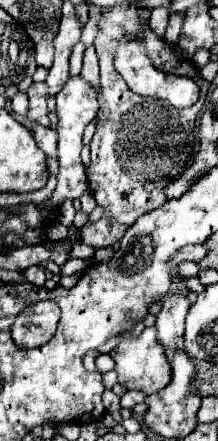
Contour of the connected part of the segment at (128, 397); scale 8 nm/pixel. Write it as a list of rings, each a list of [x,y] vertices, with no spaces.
[[[128,390],[128,392],[122,396],[122,408],[132,408],[132,406],[144,402],[144,398],[146,398],[146,394],[142,394],[142,392],[138,392],[138,390]]]

